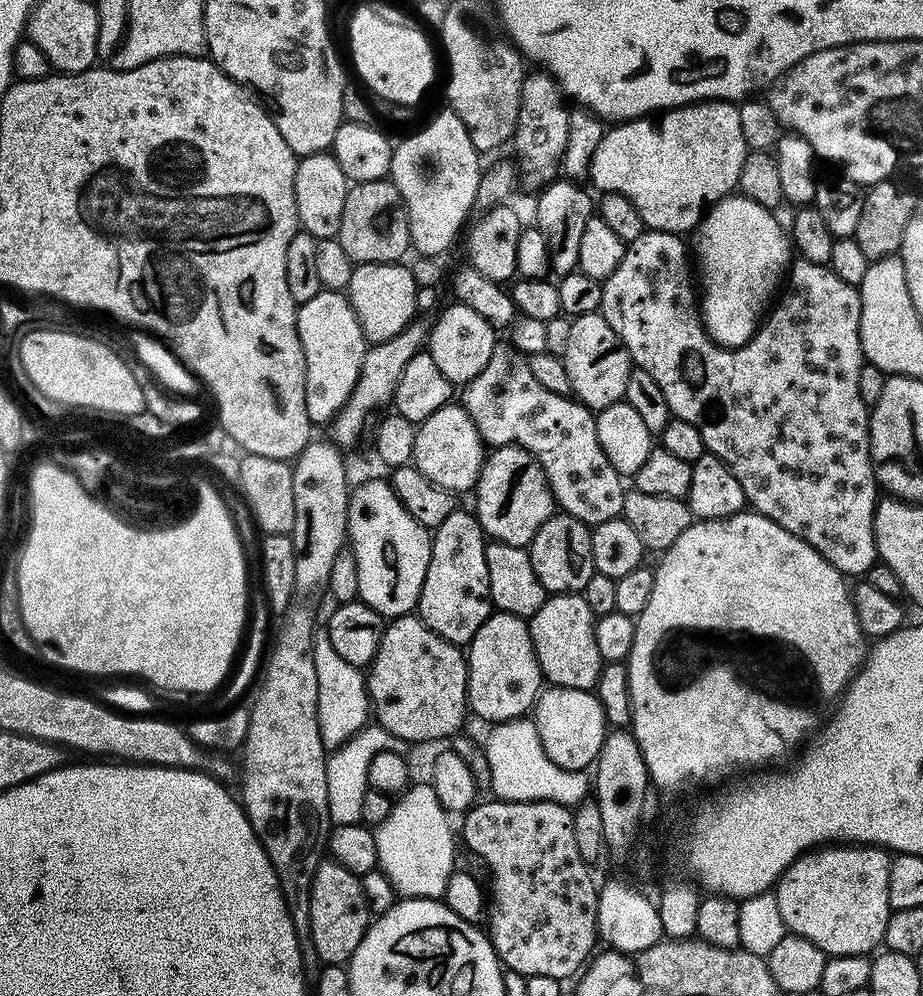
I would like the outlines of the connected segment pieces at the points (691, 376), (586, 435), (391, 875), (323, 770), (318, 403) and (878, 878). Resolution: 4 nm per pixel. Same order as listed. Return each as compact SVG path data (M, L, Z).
M648 228L642 234L638 234L638 238L627 241L622 262L618 262L618 270L614 270L614 274L610 274L602 282L600 313L606 318L606 322L610 322L614 334L622 338L633 365L646 370L646 374L650 374L654 377L654 382L658 382L658 387L666 397L666 406L670 406L673 417L690 422L690 426L698 426L698 434L702 434L705 449L711 455L718 457L734 474L734 478L742 482L745 501L760 515L782 526L782 530L790 530L790 534L814 546L814 550L818 550L822 558L826 558L830 566L843 572L845 577L863 577L878 563L874 538L878 485L870 454L870 426L868 425L870 408L862 402L862 394L858 394L858 374L866 362L860 341L862 302L859 287L850 282L842 282L842 278L838 278L838 274L834 274L834 270L826 264L810 262L803 258L797 259L797 264L795 261L786 273L786 287L779 293L774 307L767 313L766 319L756 329L756 333L740 348L723 348L709 336L704 326L704 317L698 303L698 288L694 283L694 268L693 265L692 268L688 265L688 248L680 240L683 239L677 233Z
M496 343L494 354L490 354L490 362L486 362L482 374L478 374L478 378L474 378L469 384L463 385L461 392L464 393L458 396L459 403L466 410L466 414L470 414L470 420L474 422L480 439L489 449L513 444L531 454L542 466L548 485L552 487L556 507L563 515L578 518L589 526L615 520L621 515L626 480L618 470L614 470L614 466L610 466L610 458L606 458L606 450L602 450L602 442L598 442L593 409L587 408L572 396L554 394L554 390L546 390L546 386L541 386L534 379L527 359L517 352L511 343Z
M431 783L415 784L399 795L386 822L375 829L377 867L399 897L441 899L456 866L454 836L448 822L449 815L439 804Z
M313 438L309 440L307 446L301 450L300 455L296 457L292 464L292 477L294 478L294 526L290 533L292 545L296 551L296 565L294 566L294 586L292 587L292 599L288 601L288 611L283 613L282 620L284 625L280 628L280 633L276 636L276 645L272 648L272 653L268 656L268 665L264 668L264 681L260 684L260 693L256 696L256 701L250 704L248 714L247 736L244 739L240 754L242 754L242 762L240 761L240 783L242 788L238 791L238 796L241 801L241 807L247 814L251 828L259 838L264 852L267 854L272 868L275 871L275 876L279 880L279 888L282 890L283 900L286 902L287 912L290 914L291 924L294 926L295 937L298 938L298 946L300 957L302 958L305 975L314 978L319 975L322 967L322 961L317 951L314 948L312 931L310 930L310 886L313 885L314 871L320 865L322 853L325 851L329 840L331 839L332 823L329 816L328 808L328 782L327 782L327 757L328 750L324 747L321 734L319 732L318 718L318 679L317 671L314 666L314 648L315 640L318 635L316 629L316 604L315 600L322 594L322 589L327 585L330 578L330 566L334 566L334 558L338 558L338 554L346 547L348 539L348 497L350 495L350 483L348 484L348 468L344 465L345 453L337 448L335 444L327 439L319 440Z
M322 290L310 298L310 302L299 305L296 310L298 342L302 342L302 354L306 358L306 414L314 426L331 425L332 419L340 413L342 406L350 398L354 386L360 377L364 365L364 355L369 350L369 343L364 339L362 326L354 314L352 304L344 292Z
M821 846L805 852L781 874L774 885L774 895L778 910L782 910L785 929L791 935L814 942L814 946L823 950L828 958L875 953L884 943L884 931L890 915L888 883L891 865L892 856L879 846Z

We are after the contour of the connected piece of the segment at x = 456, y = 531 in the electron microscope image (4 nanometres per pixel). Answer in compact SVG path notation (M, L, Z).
M457 510L431 533L432 557L422 582L418 615L434 634L457 646L467 645L478 626L494 609L490 598L490 574L486 574L486 537L471 511Z

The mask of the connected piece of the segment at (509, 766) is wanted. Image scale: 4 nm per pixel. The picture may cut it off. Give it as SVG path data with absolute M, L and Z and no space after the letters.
M532 718L508 720L491 729L488 741L483 741L486 758L489 759L493 789L501 800L554 800L567 805L568 784L576 792L584 788L584 776L579 772L565 772L546 756L538 730Z

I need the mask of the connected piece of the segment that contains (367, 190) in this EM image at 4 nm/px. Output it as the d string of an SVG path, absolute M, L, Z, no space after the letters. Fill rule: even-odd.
M388 178L353 183L346 194L346 207L342 209L342 226L338 226L336 239L340 241L342 250L346 250L346 254L350 254L353 265L394 264L403 261L404 255L410 252L412 239L410 238L408 211L398 186Z

